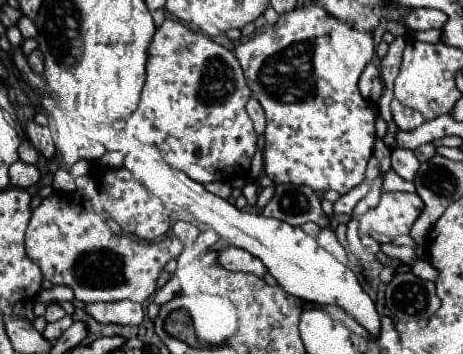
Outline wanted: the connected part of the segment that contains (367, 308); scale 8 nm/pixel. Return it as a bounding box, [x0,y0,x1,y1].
[124,146,380,336]

